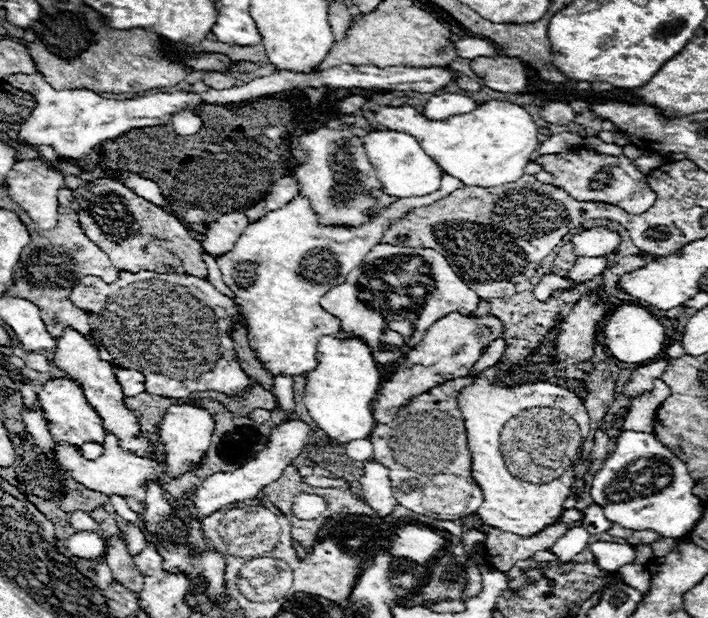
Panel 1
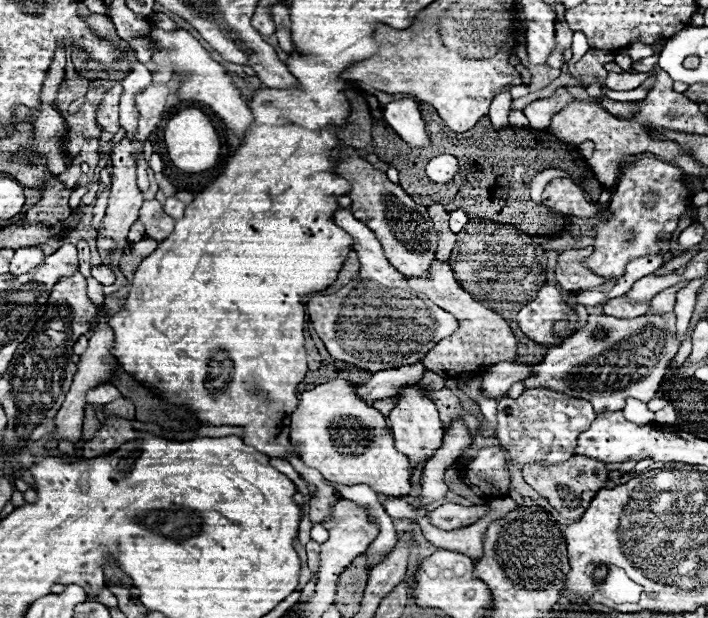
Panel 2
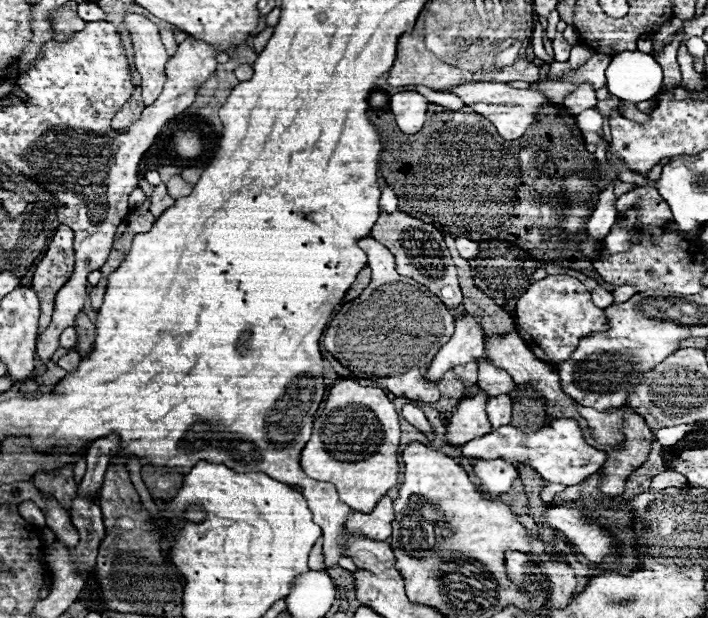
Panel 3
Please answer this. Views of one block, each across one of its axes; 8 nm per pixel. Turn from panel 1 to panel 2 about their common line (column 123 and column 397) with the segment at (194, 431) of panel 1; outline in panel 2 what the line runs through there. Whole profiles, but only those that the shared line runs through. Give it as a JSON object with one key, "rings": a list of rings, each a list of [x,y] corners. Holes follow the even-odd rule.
{"rings":[[[336,378],[304,390],[290,420],[290,442],[302,444],[302,462],[320,470],[326,480],[348,486],[368,484],[384,496],[410,494],[410,460],[394,448],[394,436],[386,426],[386,418],[354,396],[352,382]]]}

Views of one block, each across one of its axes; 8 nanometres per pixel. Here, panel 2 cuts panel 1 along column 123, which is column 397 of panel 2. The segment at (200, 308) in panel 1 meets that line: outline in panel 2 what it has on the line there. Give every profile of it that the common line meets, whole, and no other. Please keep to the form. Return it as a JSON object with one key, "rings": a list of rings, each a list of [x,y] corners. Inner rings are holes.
{"rings":[[[338,208],[338,212],[334,212],[334,222],[354,239],[353,248],[358,251],[360,272],[358,272],[358,278],[350,280],[344,288],[340,288],[334,294],[328,294],[328,296],[316,294],[308,302],[308,316],[310,316],[310,322],[314,324],[314,330],[324,340],[328,352],[336,360],[350,362],[350,364],[354,364],[362,370],[370,370],[370,372],[376,372],[378,368],[406,366],[406,364],[414,364],[414,362],[422,360],[422,356],[430,348],[434,348],[434,344],[438,344],[438,340],[452,336],[458,330],[458,320],[454,316],[450,316],[450,314],[446,314],[446,310],[434,306],[424,294],[408,288],[408,284],[404,282],[404,276],[398,270],[394,270],[390,266],[390,262],[384,258],[382,246],[376,240],[374,232],[370,232],[370,228],[366,228],[366,224],[362,224],[360,220],[354,220],[354,216],[350,216],[350,210]]]}

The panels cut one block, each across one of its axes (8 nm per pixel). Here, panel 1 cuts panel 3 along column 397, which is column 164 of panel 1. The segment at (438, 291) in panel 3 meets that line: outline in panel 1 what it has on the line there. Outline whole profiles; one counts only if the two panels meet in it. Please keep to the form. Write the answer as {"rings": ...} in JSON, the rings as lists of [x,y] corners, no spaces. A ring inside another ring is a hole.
{"rings":[[[96,178],[84,188],[74,190],[72,210],[78,214],[84,234],[108,254],[116,270],[164,272],[170,264],[174,264],[180,272],[200,278],[208,276],[202,260],[202,248],[190,238],[182,222],[148,200],[136,196],[130,188],[114,178]]]}

